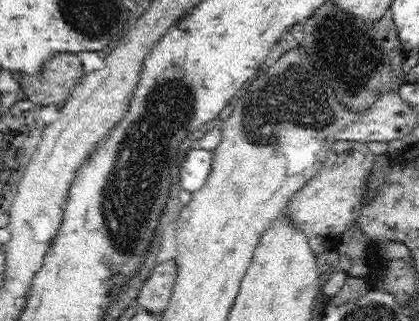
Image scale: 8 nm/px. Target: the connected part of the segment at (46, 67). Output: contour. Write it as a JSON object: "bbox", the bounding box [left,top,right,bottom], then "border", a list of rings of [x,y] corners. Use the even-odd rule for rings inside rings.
{"bbox":[16,52,83,106],"border":[[[60,52],[43,63],[40,73],[21,75],[16,78],[20,84],[19,92],[37,106],[63,106],[69,90],[76,86],[83,76],[83,65],[75,53]]]}

